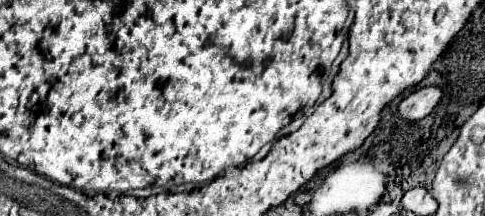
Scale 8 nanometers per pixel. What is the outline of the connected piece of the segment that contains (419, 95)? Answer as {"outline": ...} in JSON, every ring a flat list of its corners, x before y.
{"outline":[[428,86,428,88,420,88,416,92,412,92,408,98,404,98,400,102,398,114,410,122,422,120,426,118,442,100,444,92,438,86]]}

